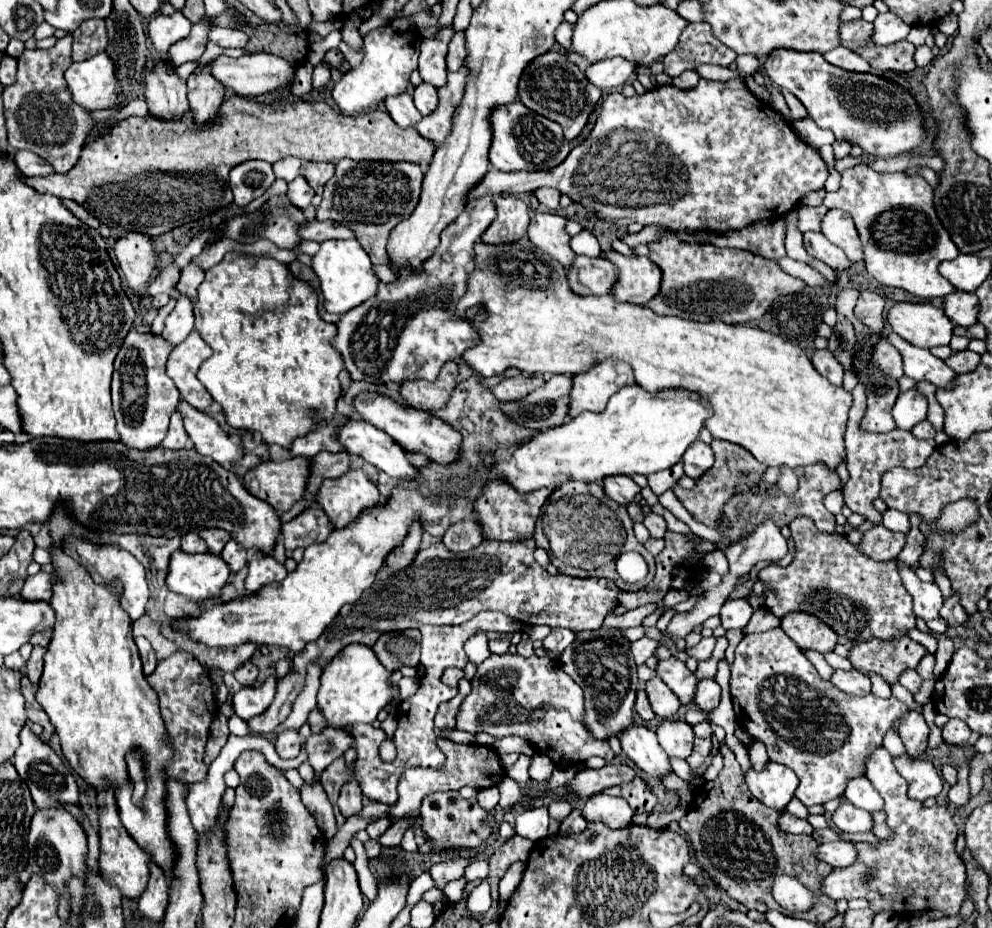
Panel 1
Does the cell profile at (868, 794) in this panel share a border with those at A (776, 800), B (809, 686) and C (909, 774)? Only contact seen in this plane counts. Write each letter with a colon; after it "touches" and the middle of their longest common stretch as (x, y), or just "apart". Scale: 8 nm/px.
A: apart
B: touches (850, 781)
C: apart

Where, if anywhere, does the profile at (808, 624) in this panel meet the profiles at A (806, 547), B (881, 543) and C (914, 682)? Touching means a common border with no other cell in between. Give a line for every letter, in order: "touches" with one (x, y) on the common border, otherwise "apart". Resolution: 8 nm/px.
A: touches (816, 616)
B: apart
C: apart

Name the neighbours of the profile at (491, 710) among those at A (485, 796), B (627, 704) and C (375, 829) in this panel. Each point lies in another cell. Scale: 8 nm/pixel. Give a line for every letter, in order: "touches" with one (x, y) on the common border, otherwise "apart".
A: apart
B: touches (584, 701)
C: apart

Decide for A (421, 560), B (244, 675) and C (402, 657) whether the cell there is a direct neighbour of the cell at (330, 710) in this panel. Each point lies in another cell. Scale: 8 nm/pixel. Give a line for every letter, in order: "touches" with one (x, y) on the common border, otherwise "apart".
A: touches (343, 648)
B: apart
C: touches (379, 661)

